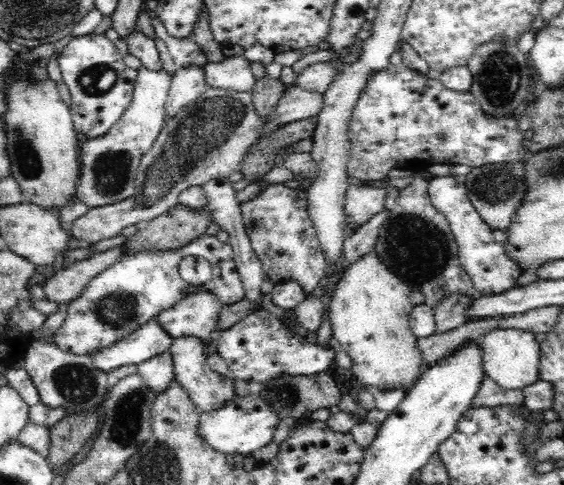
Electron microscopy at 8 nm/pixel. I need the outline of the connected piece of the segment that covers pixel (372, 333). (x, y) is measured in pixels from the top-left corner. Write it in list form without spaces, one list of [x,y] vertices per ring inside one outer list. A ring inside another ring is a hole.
[[[374,251],[357,259],[339,277],[326,311],[333,328],[332,337],[339,341],[340,351],[349,356],[351,373],[362,385],[379,391],[409,389],[427,369],[428,365],[418,349],[418,337],[409,328],[409,313],[414,307],[409,300],[410,291],[410,287],[393,275]]]

